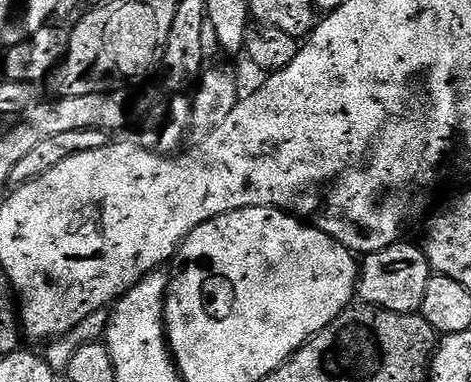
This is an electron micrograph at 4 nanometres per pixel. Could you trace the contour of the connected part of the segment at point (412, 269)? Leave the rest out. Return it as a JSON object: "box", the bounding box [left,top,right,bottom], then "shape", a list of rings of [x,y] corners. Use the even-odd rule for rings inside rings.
{"box":[358,241,434,315],"shape":[[[397,241],[386,249],[369,251],[358,267],[358,295],[371,307],[381,307],[399,315],[419,312],[422,297],[426,297],[426,285],[430,285],[434,274],[432,266],[424,256],[423,246]]]}

